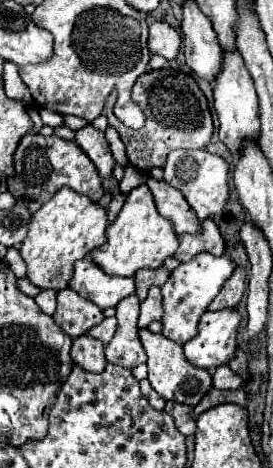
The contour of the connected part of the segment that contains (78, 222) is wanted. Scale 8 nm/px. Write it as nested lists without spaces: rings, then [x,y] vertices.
[[[68,187],[60,189],[32,215],[28,235],[20,247],[20,255],[26,263],[26,279],[40,289],[66,289],[72,279],[74,261],[84,259],[92,249],[106,241],[108,225],[104,207]]]

